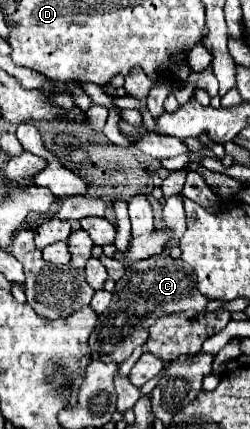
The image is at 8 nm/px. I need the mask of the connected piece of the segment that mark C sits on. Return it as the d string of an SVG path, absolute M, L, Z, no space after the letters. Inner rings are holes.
M166 253L142 259L126 269L124 277L116 281L116 289L112 293L112 303L108 311L98 317L96 329L90 335L92 357L102 361L118 361L122 363L132 355L136 347L142 347L148 339L148 331L156 319L180 313L180 311L204 311L208 299L200 295L196 289L196 277L192 267L186 267L182 259L172 259Z

